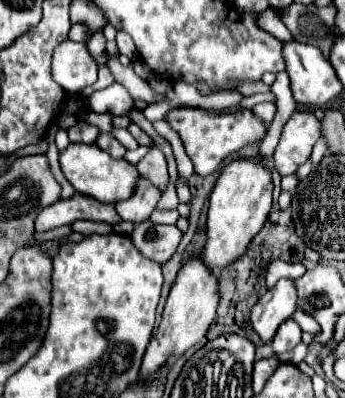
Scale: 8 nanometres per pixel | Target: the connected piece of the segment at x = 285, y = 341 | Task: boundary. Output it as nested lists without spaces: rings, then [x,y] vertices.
[[[288,319],[278,327],[278,331],[272,339],[272,349],[276,355],[282,355],[286,351],[292,351],[300,341],[302,341],[300,325],[294,319]]]

